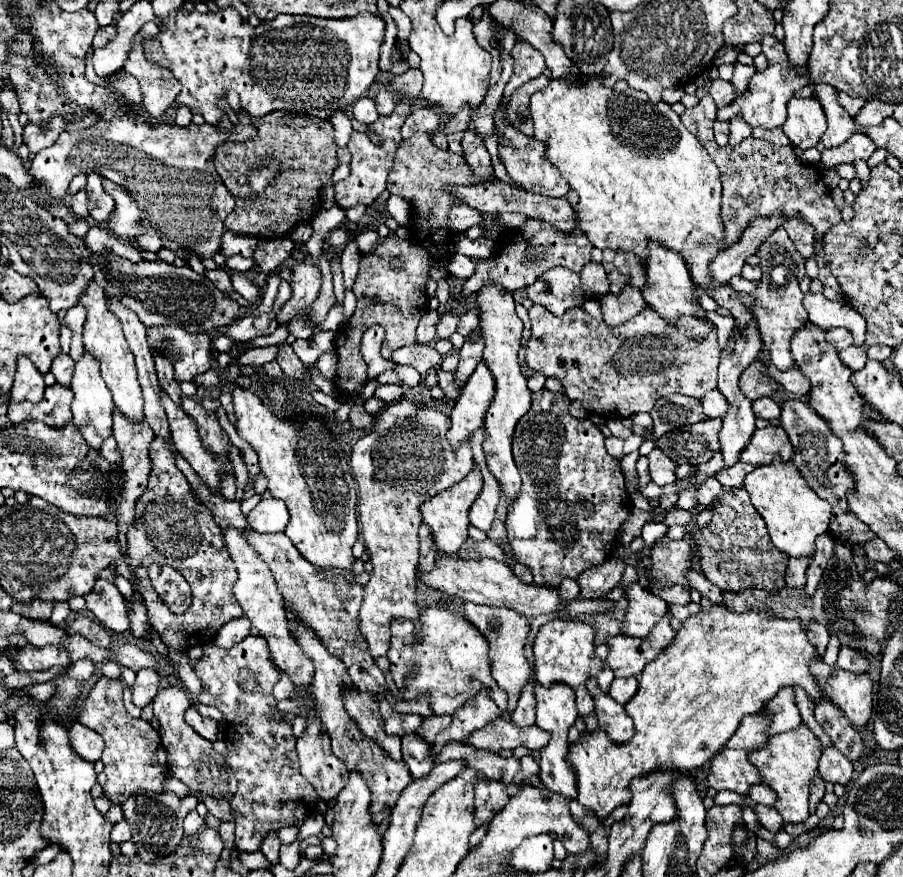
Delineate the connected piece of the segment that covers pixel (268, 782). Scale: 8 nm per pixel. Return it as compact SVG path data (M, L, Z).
M246 636L228 652L206 644L194 672L204 684L204 694L198 696L198 702L216 706L226 718L226 764L238 780L238 790L232 796L236 848L240 852L256 852L266 832L292 824L300 828L308 814L314 812L312 800L316 798L312 784L300 774L292 726L284 720L272 720L272 712L276 712L272 686L280 680L280 674L270 660L270 650L262 636Z

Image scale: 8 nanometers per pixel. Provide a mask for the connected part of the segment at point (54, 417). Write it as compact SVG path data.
M60 384L46 388L40 404L28 404L28 402L14 404L8 398L4 398L4 402L8 406L8 418L14 424L24 420L40 420L52 428L62 428L72 422L72 412L70 412L72 390L60 388Z

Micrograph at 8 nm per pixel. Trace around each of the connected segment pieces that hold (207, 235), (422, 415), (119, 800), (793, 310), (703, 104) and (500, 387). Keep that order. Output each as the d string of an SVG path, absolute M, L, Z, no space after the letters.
M130 112L122 118L100 120L100 124L94 124L92 128L80 132L62 132L50 148L44 148L34 156L30 164L30 174L34 176L40 200L46 204L58 204L66 196L68 184L76 174L96 172L128 190L138 208L144 212L148 224L158 230L164 248L188 250L202 258L214 258L224 234L224 220L234 210L234 198L224 188L214 168L214 150L226 140L238 140L238 136L218 130L210 124L188 124L182 128L160 120L146 120L138 112Z
M402 398L400 402L388 404L376 416L374 430L352 448L350 462L358 482L360 532L374 566L370 582L364 586L358 622L374 658L388 652L392 620L404 618L420 626L420 610L416 604L420 504L456 484L472 468L470 440L463 441L456 449L450 446L446 440L450 425L450 419L442 412Z
M102 676L84 700L76 720L98 732L104 740L104 752L100 760L104 762L106 774L104 796L110 804L124 804L124 800L130 796L154 796L164 792L164 782L168 778L168 760L164 746L160 744L160 734L150 722L142 718L136 720L126 712L120 680Z
M782 226L762 240L762 244L756 250L756 256L760 258L762 280L758 282L752 294L754 300L750 304L750 314L758 324L762 342L770 350L772 364L780 370L788 370L794 364L790 352L790 340L802 326L808 324L808 312L802 304L804 292L798 288L800 280L806 276L806 268L804 268L806 258L800 256L800 252L796 252L796 246L792 244L792 240L788 240L788 234L784 232Z
M702 96L700 104L694 108L686 108L680 120L702 142L702 146L708 150L708 154L720 168L726 246L740 240L744 228L748 226L748 220L768 214L780 214L782 218L802 216L816 228L816 238L822 240L824 232L838 224L842 216L830 198L830 190L822 182L820 170L812 164L800 164L792 146L776 146L766 140L746 138L736 148L728 144L720 148L712 134L712 108L716 108L714 100L710 96Z
M496 282L484 284L478 290L478 310L480 310L482 336L486 342L482 362L490 368L490 372L496 378L496 394L490 402L490 408L486 410L488 436L484 440L484 454L486 454L486 464L490 472L500 482L500 488L504 490L504 496L508 498L508 502L512 502L516 500L516 494L520 490L520 472L512 458L512 434L518 420L524 416L524 412L530 410L530 390L518 366L522 320L516 316L512 294L502 284L496 284Z

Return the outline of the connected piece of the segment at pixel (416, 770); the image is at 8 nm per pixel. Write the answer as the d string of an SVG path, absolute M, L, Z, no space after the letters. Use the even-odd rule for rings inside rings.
M408 734L402 738L402 760L410 768L414 780L434 768L430 744L426 740L420 740L416 734Z

